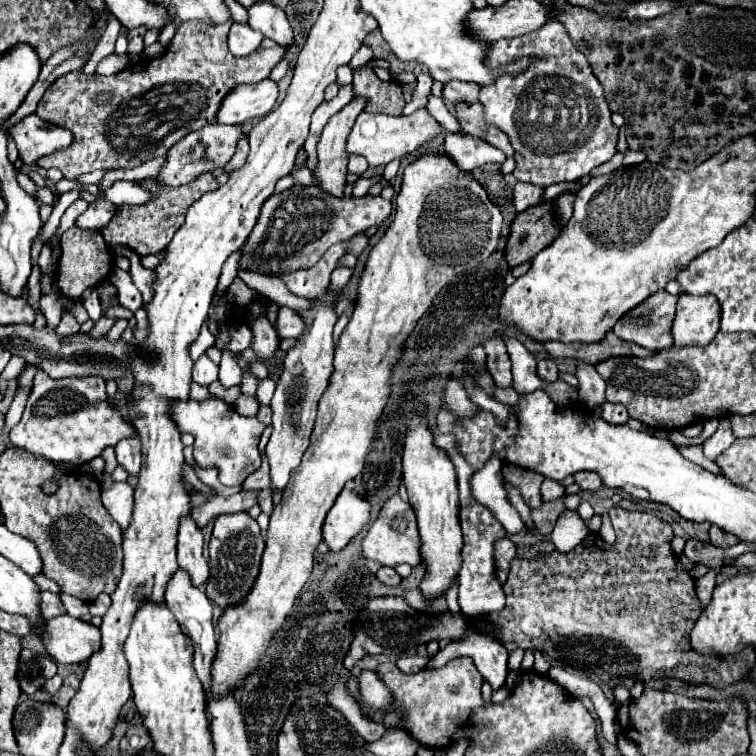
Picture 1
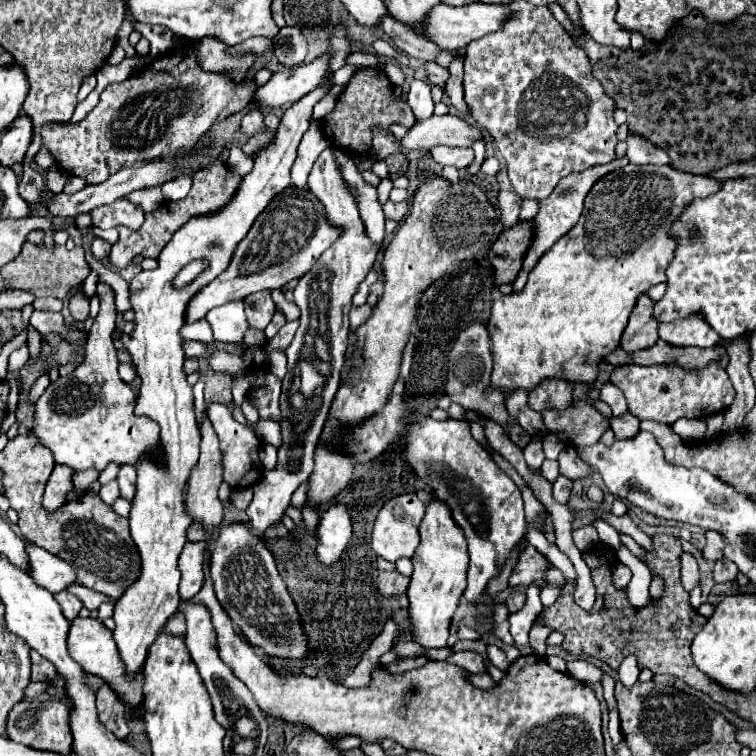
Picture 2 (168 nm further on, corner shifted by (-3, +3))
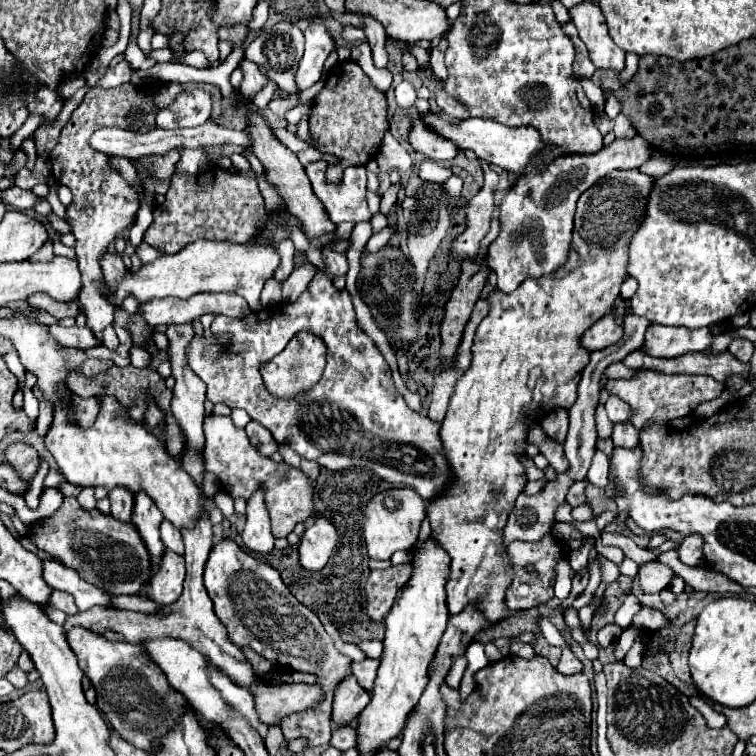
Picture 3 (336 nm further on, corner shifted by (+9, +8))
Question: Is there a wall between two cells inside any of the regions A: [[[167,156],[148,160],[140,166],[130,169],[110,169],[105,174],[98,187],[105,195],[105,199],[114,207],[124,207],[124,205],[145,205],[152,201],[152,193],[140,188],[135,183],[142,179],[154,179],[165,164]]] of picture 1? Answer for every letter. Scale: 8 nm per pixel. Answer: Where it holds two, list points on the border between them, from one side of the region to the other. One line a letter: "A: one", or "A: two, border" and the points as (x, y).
A: two, border (134, 182), (132, 180), (118, 179), (102, 191)

